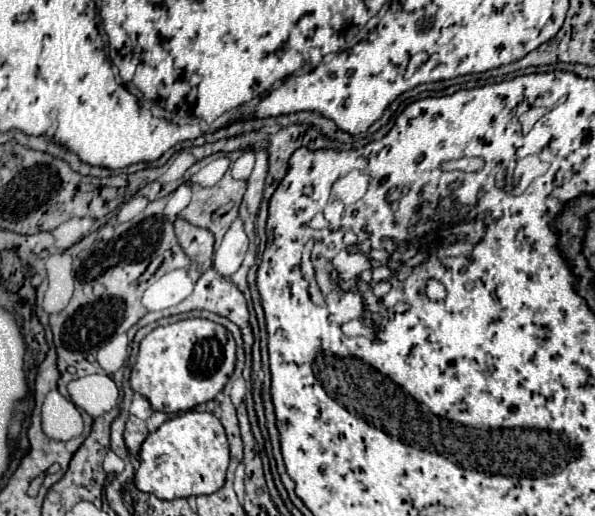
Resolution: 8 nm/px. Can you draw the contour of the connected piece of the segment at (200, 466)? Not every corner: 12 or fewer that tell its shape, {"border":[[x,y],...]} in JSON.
{"border":[[186,411],[148,435],[136,487],[210,495],[230,453],[214,413]]}

